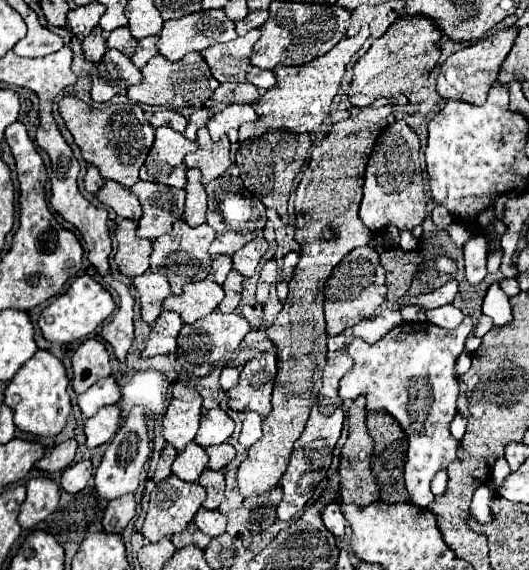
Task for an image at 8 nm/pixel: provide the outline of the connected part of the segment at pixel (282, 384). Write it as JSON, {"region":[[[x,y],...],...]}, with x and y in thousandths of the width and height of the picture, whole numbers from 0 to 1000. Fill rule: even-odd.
{"region":[[[716,186],[701,193],[686,193],[675,204],[660,204],[652,211],[641,211],[618,242],[592,260],[580,298],[573,302],[573,312],[558,333],[558,421],[569,432],[565,442],[565,460],[558,467],[558,481],[546,495],[546,519],[535,533],[535,544],[524,551],[516,568],[505,575],[505,593],[520,604],[524,611],[524,660],[516,674],[516,695],[512,695],[512,726],[497,737],[497,768],[486,772],[471,786],[471,800],[463,811],[456,811],[452,828],[448,828],[448,846],[452,846],[452,863],[467,870],[486,870],[516,860],[524,846],[531,842],[543,814],[546,814],[546,793],[554,786],[554,775],[561,765],[569,765],[577,740],[584,733],[584,716],[599,702],[599,688],[607,681],[607,646],[614,642],[614,625],[618,625],[618,582],[614,582],[614,558],[611,558],[611,502],[614,491],[622,488],[626,474],[656,449],[667,435],[694,432],[698,421],[709,414],[682,393],[679,382],[679,358],[686,347],[686,312],[690,312],[690,295],[698,284],[698,274],[705,267],[705,256],[713,249],[713,239],[720,228],[728,228],[739,214],[750,211],[747,200],[781,200],[788,189],[750,189],[750,186]]]}

